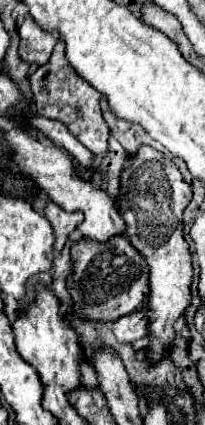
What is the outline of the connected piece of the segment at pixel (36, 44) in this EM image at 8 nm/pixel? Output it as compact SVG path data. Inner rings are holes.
M25 17L23 25L19 27L19 57L25 63L37 63L43 65L49 61L53 45L59 41L57 33L45 33L35 21L33 17Z

